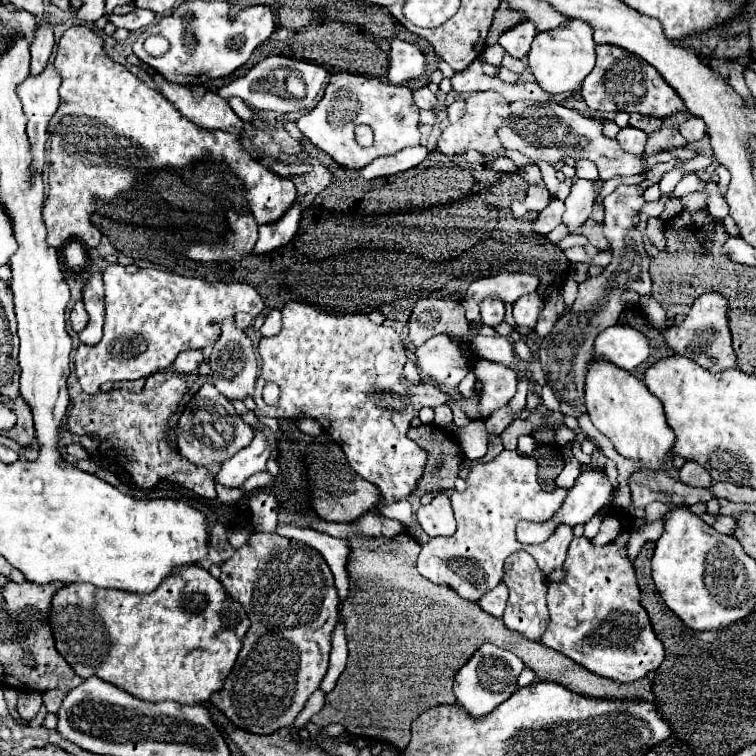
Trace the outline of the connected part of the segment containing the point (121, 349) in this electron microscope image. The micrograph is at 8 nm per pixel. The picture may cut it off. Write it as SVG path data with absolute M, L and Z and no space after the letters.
M107 265L103 271L105 283L105 323L103 339L97 345L79 345L75 351L75 373L85 393L97 393L99 385L107 381L131 381L151 375L153 371L163 371L173 365L177 355L187 349L213 347L221 333L221 321L231 313L249 313L257 317L263 311L263 301L259 293L247 283L207 283L197 277L181 277L169 271L141 269L137 273L127 273L123 265Z

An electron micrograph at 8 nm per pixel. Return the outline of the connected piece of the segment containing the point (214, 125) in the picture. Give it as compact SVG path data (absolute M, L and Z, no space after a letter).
M161 75L153 77L161 89L161 93L195 125L211 131L227 131L233 135L243 133L243 121L233 113L229 103L215 93L207 93L201 101L191 95L191 87L173 85Z

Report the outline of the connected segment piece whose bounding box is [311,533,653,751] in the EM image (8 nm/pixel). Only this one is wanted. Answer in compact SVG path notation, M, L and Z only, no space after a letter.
M411 535L397 537L351 537L349 555L349 595L341 603L341 615L345 619L345 637L349 647L349 661L341 673L337 687L327 695L323 709L311 719L315 725L339 723L351 737L369 737L393 745L397 751L405 751L411 739L411 723L427 709L439 707L443 703L455 703L453 679L457 671L473 657L473 653L487 641L515 653L525 667L535 671L539 681L555 681L567 689L603 699L647 699L653 701L651 681L639 679L633 683L617 683L605 679L585 667L573 663L569 657L545 647L541 641L525 639L517 631L509 631L501 619L485 613L477 603L461 599L451 587L435 585L421 577L415 569L415 561L421 545Z

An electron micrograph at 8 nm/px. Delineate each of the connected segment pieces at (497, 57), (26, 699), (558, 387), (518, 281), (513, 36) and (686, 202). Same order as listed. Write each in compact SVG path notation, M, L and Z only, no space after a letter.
M493 45L493 47L487 47L483 53L481 53L481 59L487 61L489 65L501 65L501 59L503 59L505 51L499 47L499 45Z
M27 691L27 693L21 693L21 695L19 695L17 711L19 711L19 715L29 723L29 721L37 715L41 703L43 703L43 701L41 701L41 693L37 693L37 691Z
M619 185L611 195L603 199L605 203L605 227L603 233L611 241L613 261L605 267L599 277L591 277L579 285L579 295L573 303L571 313L563 315L549 333L551 345L545 347L545 337L539 343L539 361L545 371L547 383L553 389L559 411L563 415L581 417L585 413L585 397L583 383L587 365L593 357L593 343L601 331L615 325L621 315L621 293L627 289L637 291L641 297L651 295L651 279L649 279L649 255L643 249L643 237L633 225L633 215L643 207L643 189L637 185Z
M499 273L495 277L477 279L467 289L467 297L463 301L463 307L467 311L465 315L469 323L479 325L481 323L481 315L479 315L481 299L489 295L497 295L505 303L515 303L521 295L533 293L537 285L539 285L539 279L531 273Z
M525 21L525 23L519 23L513 29L505 31L505 35L501 35L501 39L499 39L499 45L509 55L523 59L529 53L529 47L531 47L531 41L535 35L537 35L537 29L533 27L533 23Z
M705 191L689 193L689 195L681 197L681 203L683 203L683 211L687 211L687 213L701 211L701 209L705 209L705 205L707 205L707 193L705 193Z

